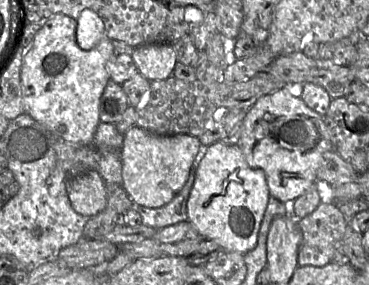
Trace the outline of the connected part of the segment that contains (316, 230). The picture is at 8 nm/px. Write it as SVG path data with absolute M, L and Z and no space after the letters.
M320 203L309 215L296 219L302 234L302 241L298 251L298 266L323 267L332 262L336 244L342 242L347 220L335 203Z

